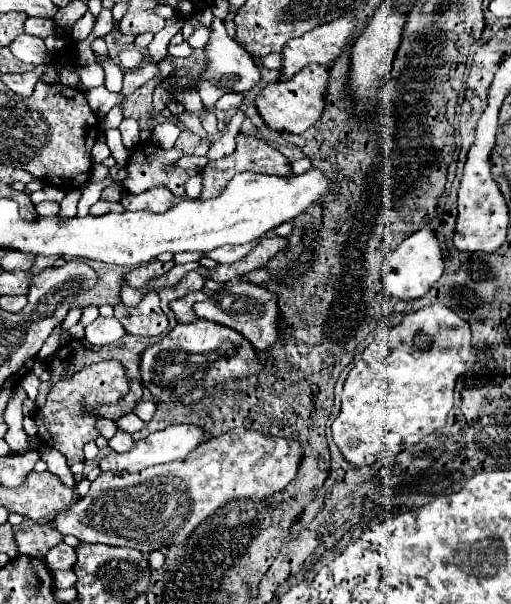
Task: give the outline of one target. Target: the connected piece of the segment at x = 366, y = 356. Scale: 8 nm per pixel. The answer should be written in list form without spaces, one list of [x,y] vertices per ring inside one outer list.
[[[441,304],[425,306],[413,314],[407,314],[401,324],[381,330],[375,340],[363,350],[361,360],[349,372],[341,394],[341,412],[331,424],[333,440],[343,458],[357,468],[378,462],[387,464],[393,462],[399,452],[421,442],[431,432],[443,428],[445,418],[453,408],[453,390],[457,376],[463,372],[471,352],[473,348],[469,324]]]

